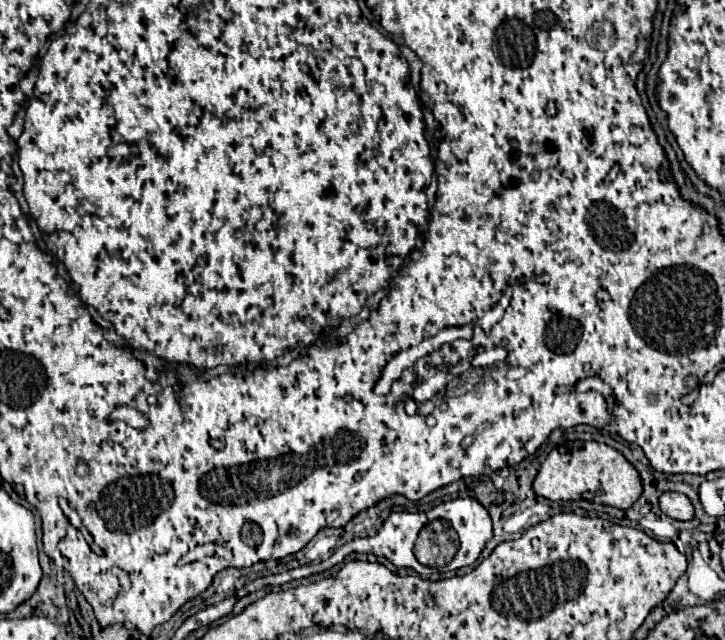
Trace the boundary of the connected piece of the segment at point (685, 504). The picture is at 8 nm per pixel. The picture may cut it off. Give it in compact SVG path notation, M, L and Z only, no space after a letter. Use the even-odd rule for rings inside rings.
M663 492L659 498L659 508L673 520L691 520L693 518L693 504L685 494L679 492Z

